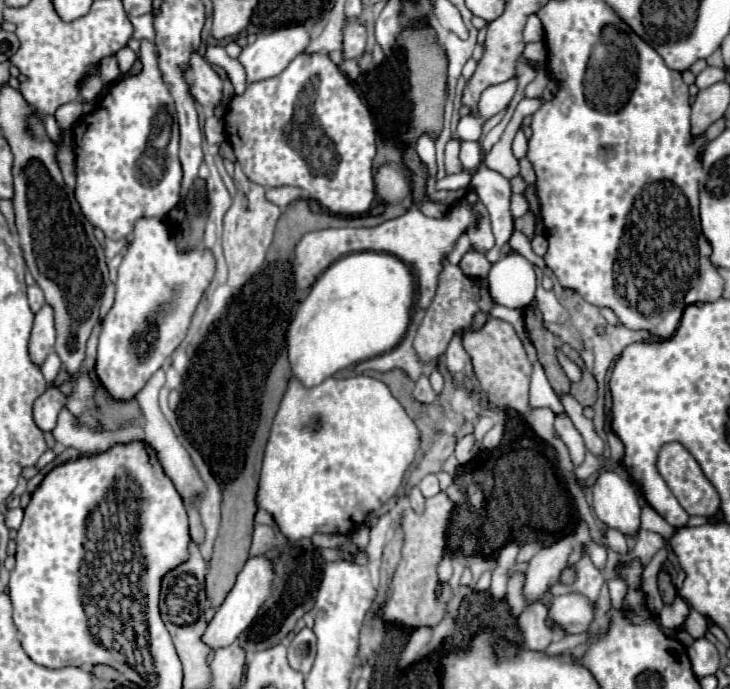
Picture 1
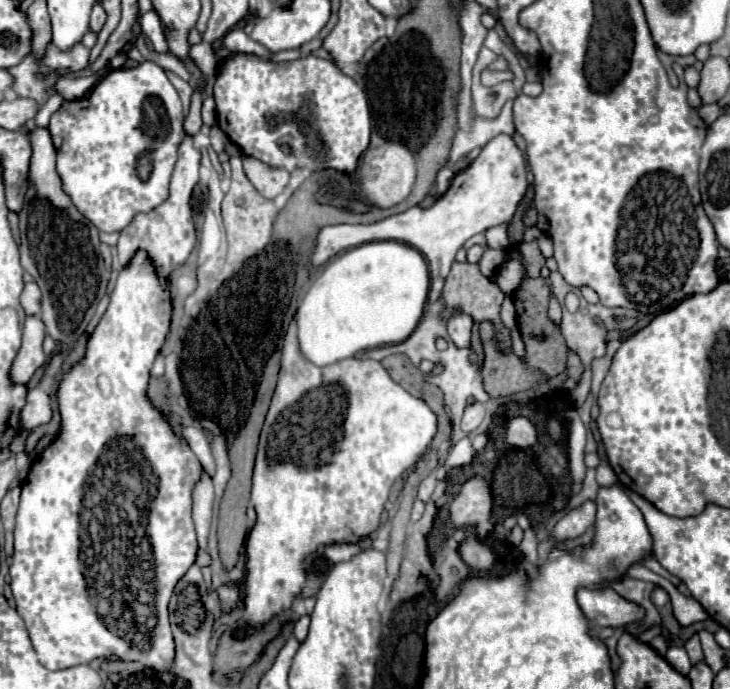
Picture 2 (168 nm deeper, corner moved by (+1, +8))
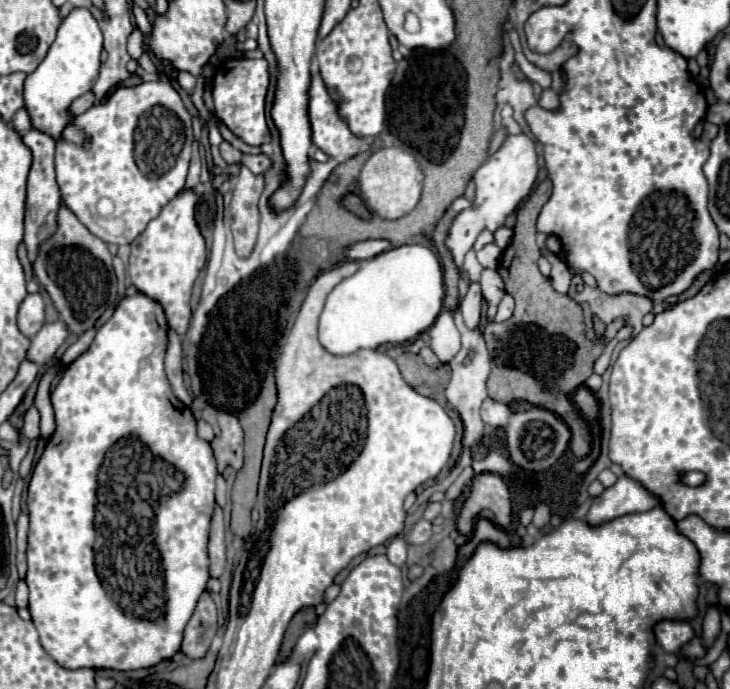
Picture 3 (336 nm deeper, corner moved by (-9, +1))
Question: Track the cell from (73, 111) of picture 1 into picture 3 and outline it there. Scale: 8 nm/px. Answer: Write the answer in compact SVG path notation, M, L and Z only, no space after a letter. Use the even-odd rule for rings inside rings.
M61 202L57 214L57 230L51 238L39 244L37 260L33 262L33 270L41 286L47 290L59 318L65 322L69 334L81 336L83 332L95 326L95 320L115 302L117 280L111 266L111 254L107 244L93 236L77 216Z

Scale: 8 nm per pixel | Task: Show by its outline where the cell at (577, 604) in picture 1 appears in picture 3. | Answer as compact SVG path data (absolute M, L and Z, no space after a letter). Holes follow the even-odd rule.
M661 620L653 626L655 642L667 652L677 652L685 642L693 638L693 628L683 620Z

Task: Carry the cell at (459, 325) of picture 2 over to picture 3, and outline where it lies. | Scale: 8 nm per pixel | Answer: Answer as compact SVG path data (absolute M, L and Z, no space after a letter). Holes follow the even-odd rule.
M477 282L469 286L469 292L461 302L461 312L465 326L469 330L475 330L479 326L479 312L481 312L481 286Z

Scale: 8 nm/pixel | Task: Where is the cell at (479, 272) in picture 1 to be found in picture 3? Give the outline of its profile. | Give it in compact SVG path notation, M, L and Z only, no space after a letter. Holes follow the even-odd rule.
M487 244L483 250L477 252L477 260L483 268L497 268L499 266L499 258L501 258L501 248L497 244Z

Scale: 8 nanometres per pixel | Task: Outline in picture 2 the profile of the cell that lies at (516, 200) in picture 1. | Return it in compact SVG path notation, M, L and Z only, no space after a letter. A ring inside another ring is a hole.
M507 223L501 225L501 227L497 227L497 229L485 231L485 239L487 239L487 247L505 251L505 249L509 247L509 239L507 239Z

